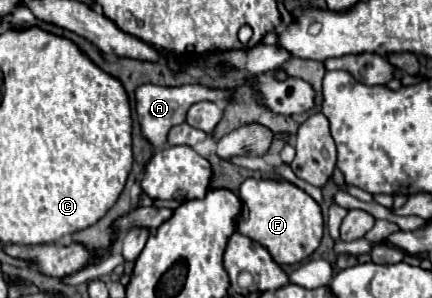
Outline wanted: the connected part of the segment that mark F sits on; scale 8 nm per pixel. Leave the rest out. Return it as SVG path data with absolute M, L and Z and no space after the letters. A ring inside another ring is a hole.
M247 178L239 188L239 198L243 212L237 220L237 232L265 246L277 264L301 262L317 250L323 236L323 214L305 190L287 180Z

